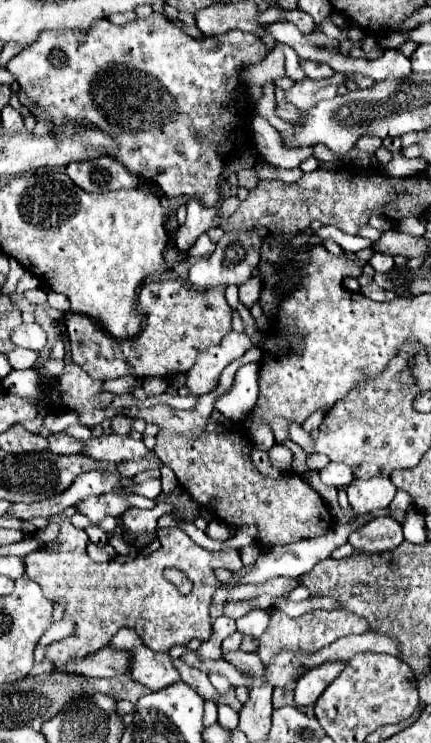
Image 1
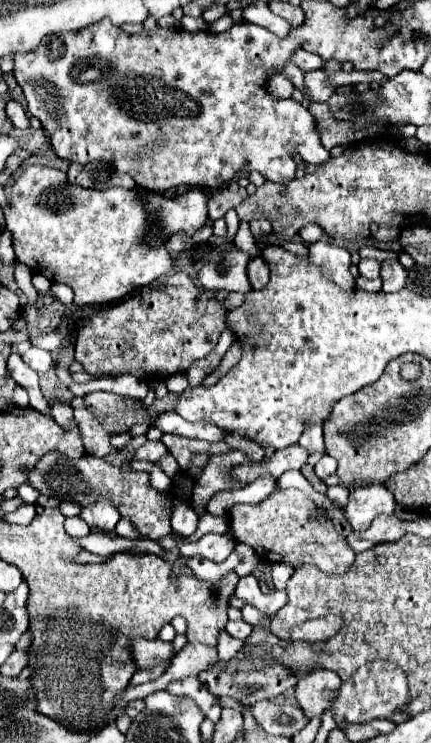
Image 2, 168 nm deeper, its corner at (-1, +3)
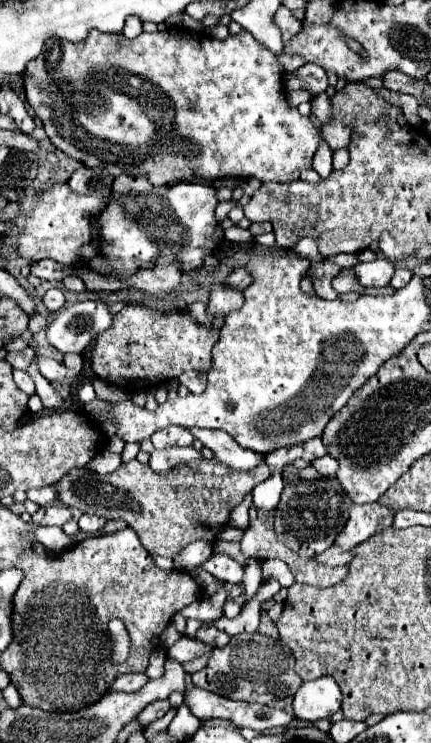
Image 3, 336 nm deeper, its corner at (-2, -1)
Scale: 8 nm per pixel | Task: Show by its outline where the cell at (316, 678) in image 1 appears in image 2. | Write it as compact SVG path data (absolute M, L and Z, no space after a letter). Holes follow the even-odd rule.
M320 669L312 671L306 677L300 677L294 695L304 715L312 719L316 715L322 715L332 705L334 693L340 689L340 685L342 679L338 677L338 673Z

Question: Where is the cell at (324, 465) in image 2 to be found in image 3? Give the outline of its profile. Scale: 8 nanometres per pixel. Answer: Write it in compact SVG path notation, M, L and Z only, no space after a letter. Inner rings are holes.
M331 455L319 457L317 461L313 461L313 467L323 475L323 477L333 477L337 471L337 461Z

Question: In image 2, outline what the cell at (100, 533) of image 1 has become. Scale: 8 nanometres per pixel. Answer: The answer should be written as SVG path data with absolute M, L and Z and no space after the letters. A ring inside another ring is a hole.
M92 532L82 539L76 539L78 545L82 545L82 549L86 549L90 553L110 556L120 551L134 550L134 541L124 537L116 536L115 538L103 532Z

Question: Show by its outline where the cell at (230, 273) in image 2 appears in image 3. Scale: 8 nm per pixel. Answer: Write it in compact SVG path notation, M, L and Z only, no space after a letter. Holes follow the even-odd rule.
M221 281L213 283L211 297L209 297L209 303L207 303L207 311L211 315L225 317L227 313L241 309L241 305L243 305L243 291L231 287L227 283L221 283Z

